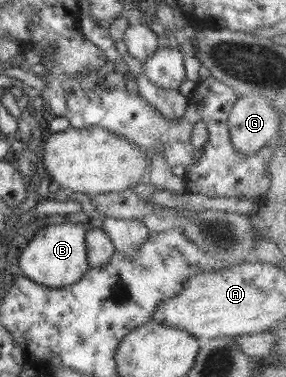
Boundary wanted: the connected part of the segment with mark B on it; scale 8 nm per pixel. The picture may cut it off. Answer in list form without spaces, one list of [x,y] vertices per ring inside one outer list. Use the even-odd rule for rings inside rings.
[[[56,219],[51,226],[35,232],[18,258],[25,277],[48,287],[65,287],[77,282],[89,270],[85,234],[90,226]]]

